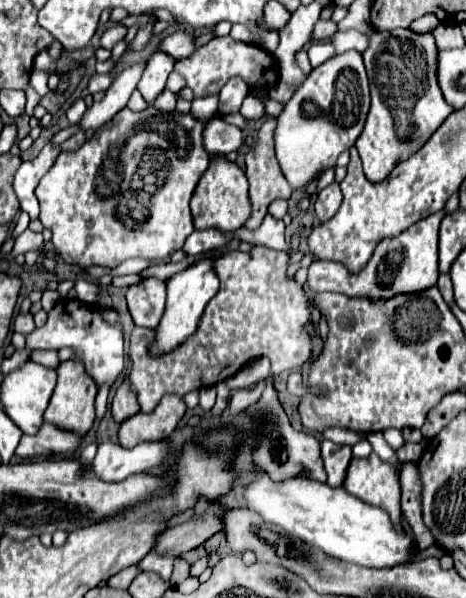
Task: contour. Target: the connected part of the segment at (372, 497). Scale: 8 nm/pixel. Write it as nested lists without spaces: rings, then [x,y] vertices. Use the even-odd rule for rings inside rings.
[[[371,454],[367,458],[353,458],[343,488],[359,500],[365,500],[367,504],[385,508],[385,512],[391,516],[393,526],[397,526],[399,532],[405,532],[401,524],[399,506],[399,474],[391,464],[383,462],[377,454]]]

